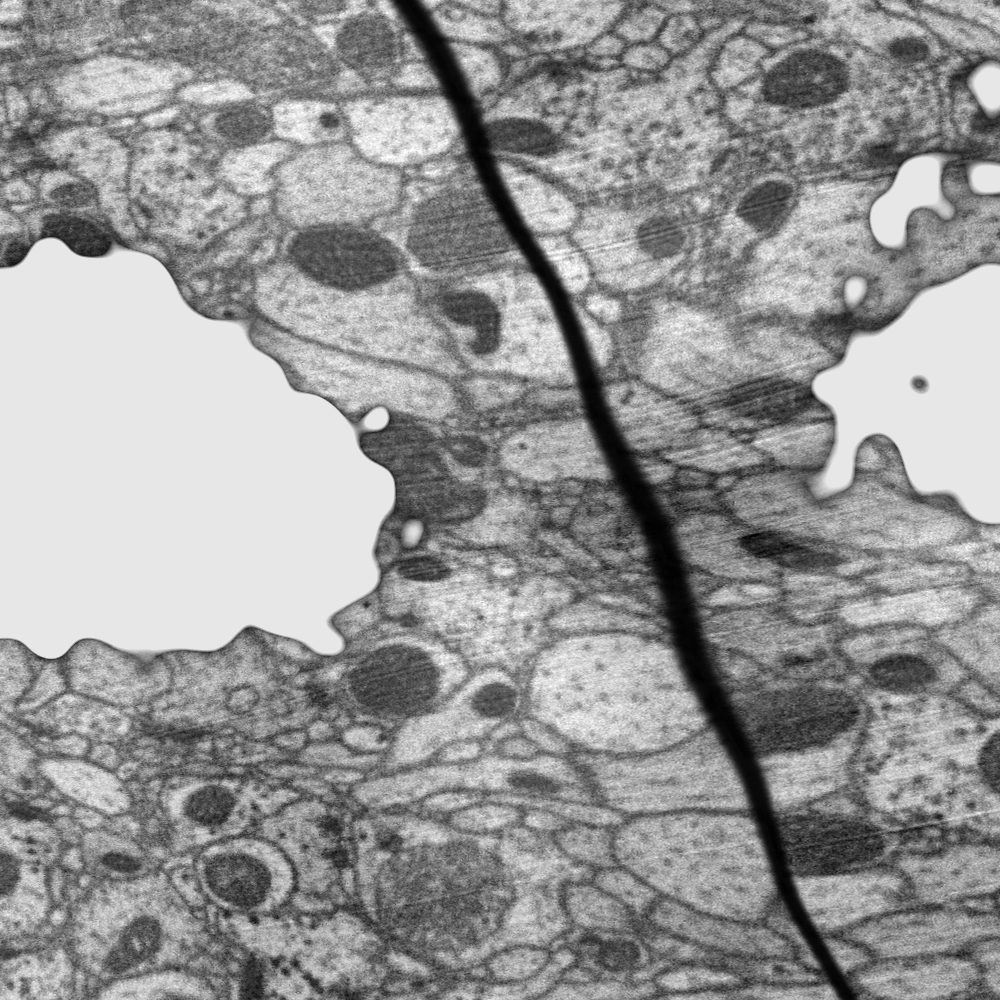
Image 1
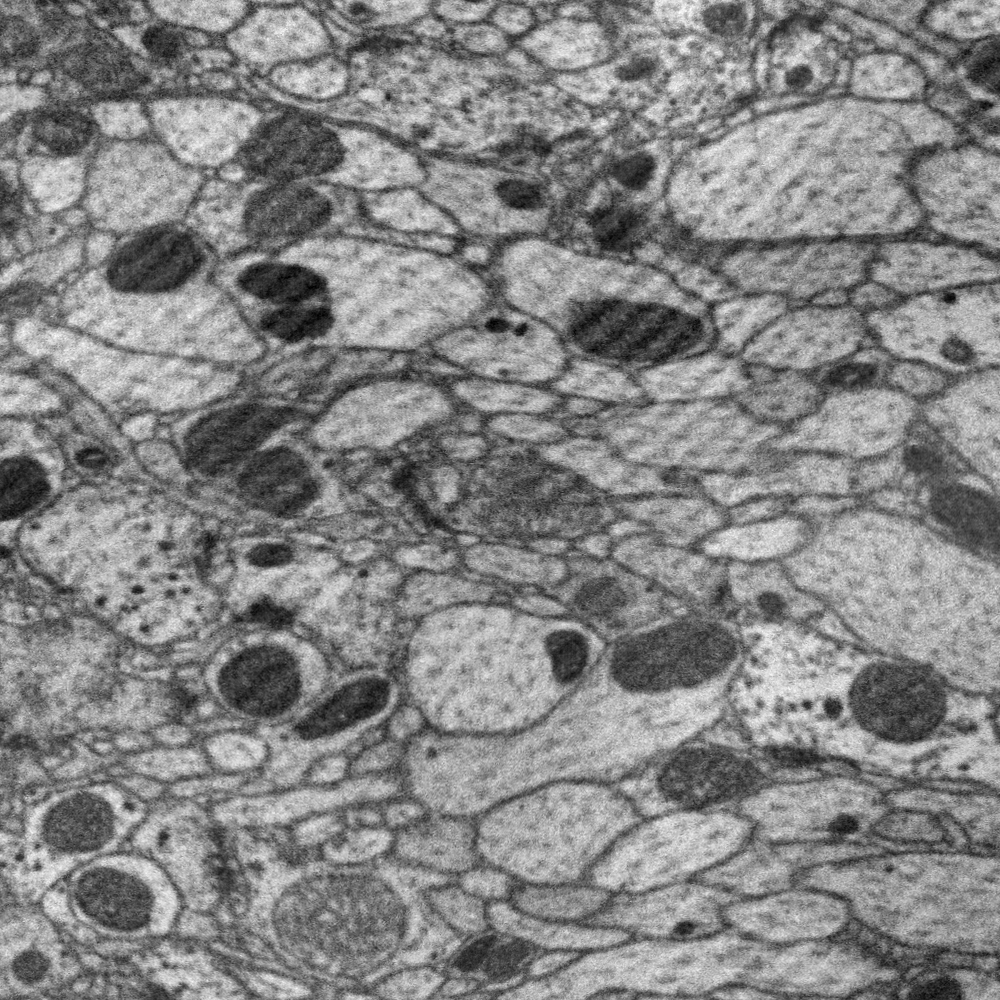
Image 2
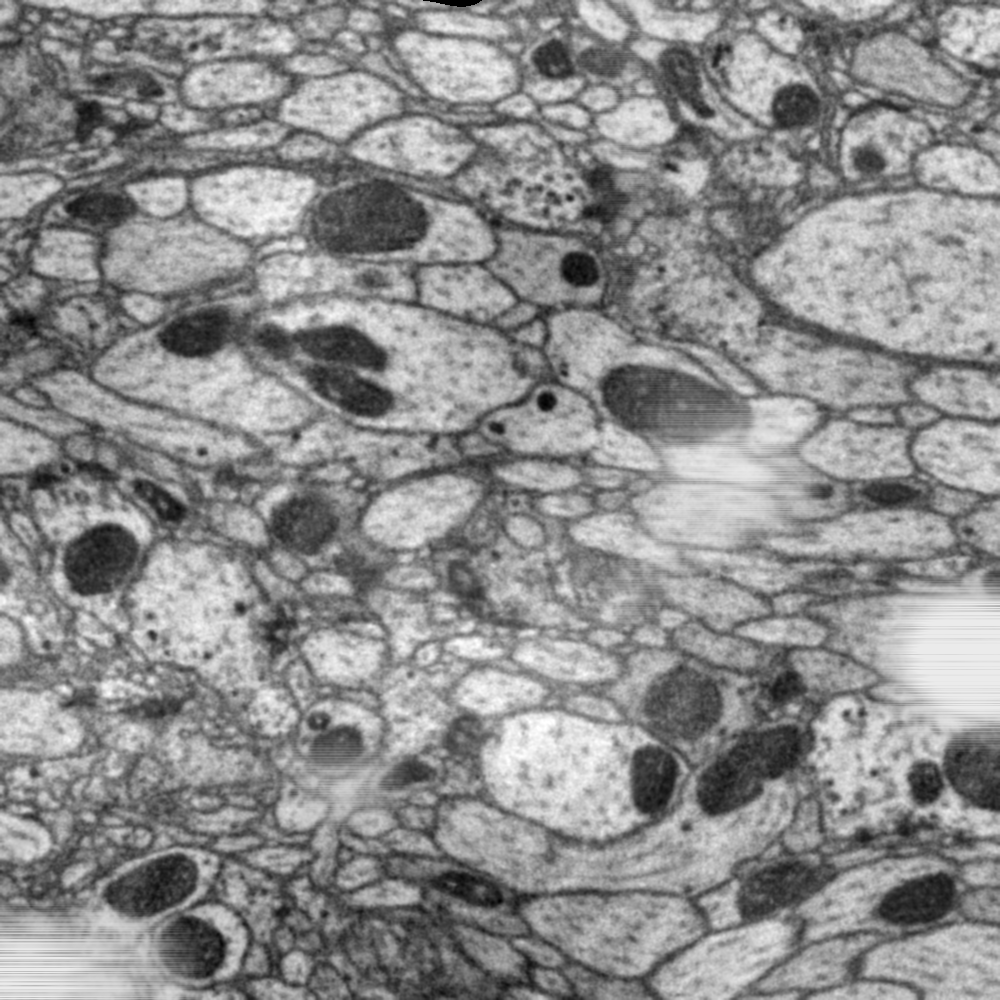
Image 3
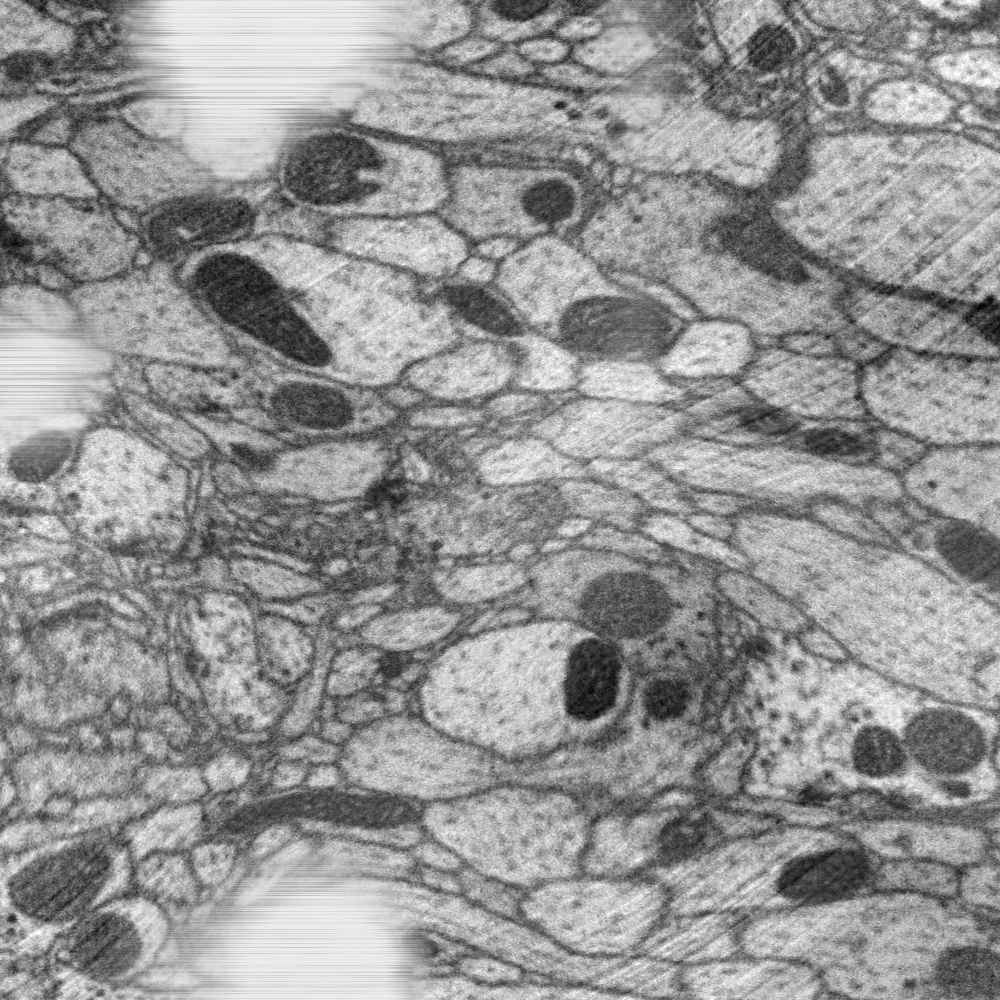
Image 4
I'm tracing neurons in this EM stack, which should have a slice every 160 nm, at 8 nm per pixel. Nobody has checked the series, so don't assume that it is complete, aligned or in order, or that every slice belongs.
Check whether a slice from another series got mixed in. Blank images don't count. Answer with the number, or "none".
none

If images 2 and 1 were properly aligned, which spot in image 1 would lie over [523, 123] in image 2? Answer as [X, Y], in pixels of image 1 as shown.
[659, 143]

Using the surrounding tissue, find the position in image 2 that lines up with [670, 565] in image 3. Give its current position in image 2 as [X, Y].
[595, 480]

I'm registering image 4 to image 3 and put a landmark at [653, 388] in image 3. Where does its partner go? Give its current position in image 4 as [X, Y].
[621, 316]

